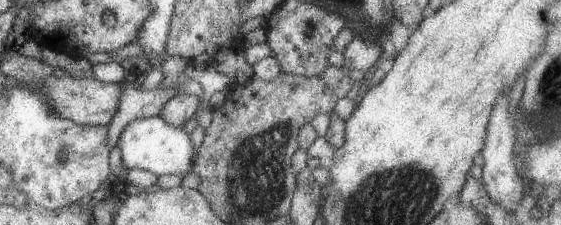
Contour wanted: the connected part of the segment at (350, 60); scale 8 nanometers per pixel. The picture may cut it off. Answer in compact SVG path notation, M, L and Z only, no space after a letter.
M355 35L345 46L342 57L348 70L366 71L380 57L382 48L375 41Z

